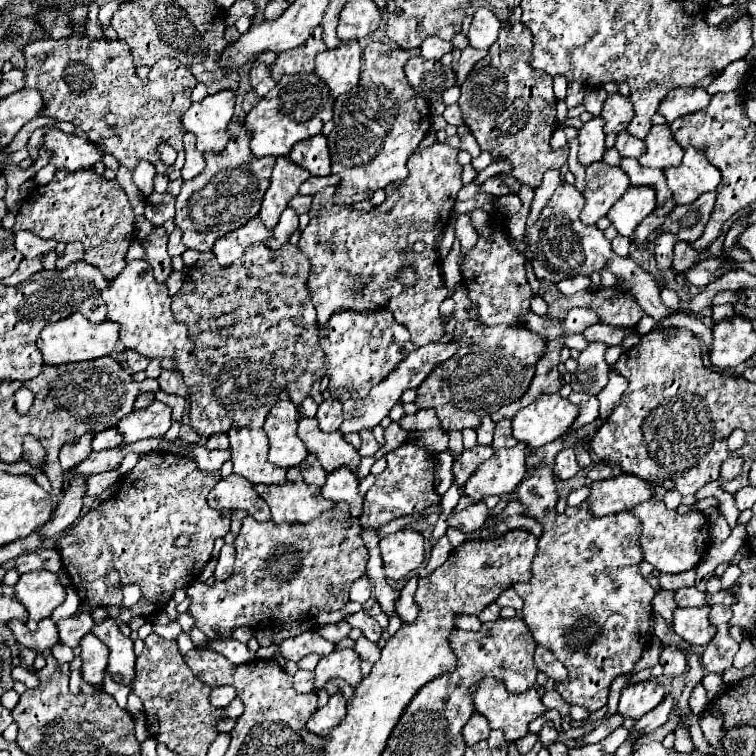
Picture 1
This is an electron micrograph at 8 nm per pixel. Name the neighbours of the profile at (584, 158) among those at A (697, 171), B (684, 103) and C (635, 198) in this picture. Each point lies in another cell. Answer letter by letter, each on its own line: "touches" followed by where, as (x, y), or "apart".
A: apart
B: apart
C: apart

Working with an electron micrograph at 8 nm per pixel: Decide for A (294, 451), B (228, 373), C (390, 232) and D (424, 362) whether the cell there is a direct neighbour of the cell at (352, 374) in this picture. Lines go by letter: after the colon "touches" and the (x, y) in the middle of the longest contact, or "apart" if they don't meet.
A: apart
B: touches (323, 352)
C: touches (375, 312)
D: touches (383, 378)

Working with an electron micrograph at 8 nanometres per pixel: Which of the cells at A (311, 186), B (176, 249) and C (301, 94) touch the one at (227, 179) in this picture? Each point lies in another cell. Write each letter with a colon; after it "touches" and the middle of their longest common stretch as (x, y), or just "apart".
A: apart
B: touches (181, 236)
C: touches (250, 139)

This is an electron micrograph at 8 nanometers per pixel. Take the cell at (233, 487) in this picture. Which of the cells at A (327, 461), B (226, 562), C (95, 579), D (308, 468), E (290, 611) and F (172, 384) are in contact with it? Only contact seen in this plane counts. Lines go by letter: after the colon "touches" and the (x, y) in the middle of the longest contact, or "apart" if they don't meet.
A: apart
B: apart
C: touches (209, 504)
D: apart
E: touches (257, 520)
F: apart

